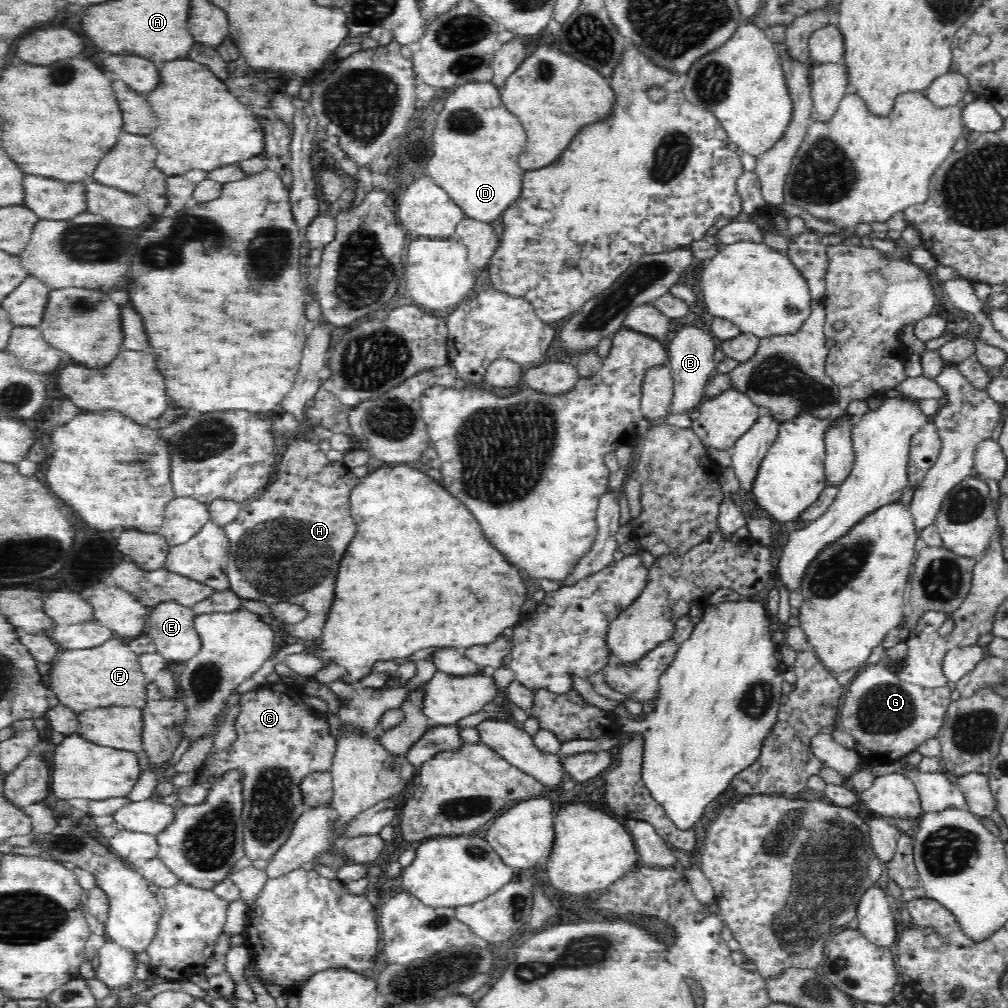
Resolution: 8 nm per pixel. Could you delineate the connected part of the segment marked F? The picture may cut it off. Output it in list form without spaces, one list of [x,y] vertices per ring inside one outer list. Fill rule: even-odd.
[[[114,637],[96,645],[96,648],[84,650],[60,648],[58,660],[53,662],[54,666],[49,670],[49,689],[54,692],[61,705],[72,709],[75,713],[108,705],[140,709],[145,703],[146,677],[141,671],[138,657],[139,654],[136,654],[126,643]],[[84,678],[86,678],[86,688],[82,688]]]

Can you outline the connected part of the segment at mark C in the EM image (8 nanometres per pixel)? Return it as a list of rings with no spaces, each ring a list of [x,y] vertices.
[[[267,682],[256,690],[242,692],[238,698],[238,714],[232,724],[236,738],[230,748],[206,754],[204,770],[197,773],[195,783],[210,790],[226,772],[241,772],[244,855],[251,860],[268,860],[288,838],[296,818],[307,810],[301,799],[300,781],[308,773],[329,770],[335,739],[329,734],[328,719],[321,716],[322,712],[291,699],[284,686],[282,689]]]

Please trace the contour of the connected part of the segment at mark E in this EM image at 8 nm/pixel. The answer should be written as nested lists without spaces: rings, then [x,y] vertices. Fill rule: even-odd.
[[[160,601],[148,608],[142,634],[155,644],[155,652],[168,662],[185,661],[200,648],[192,607],[178,601]]]

